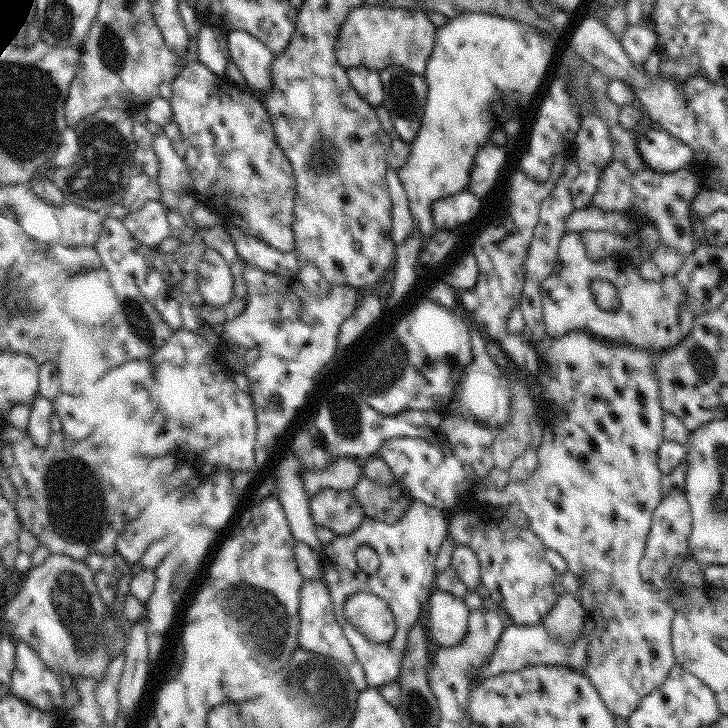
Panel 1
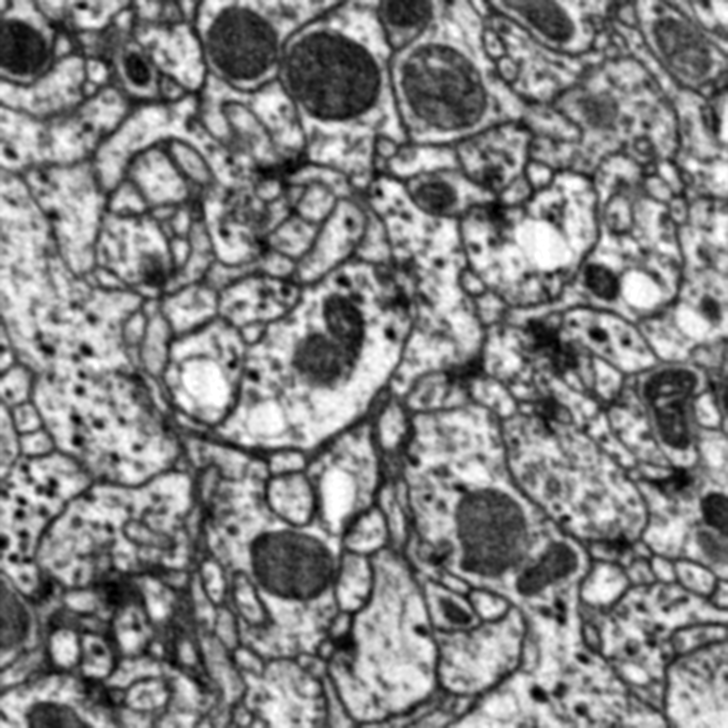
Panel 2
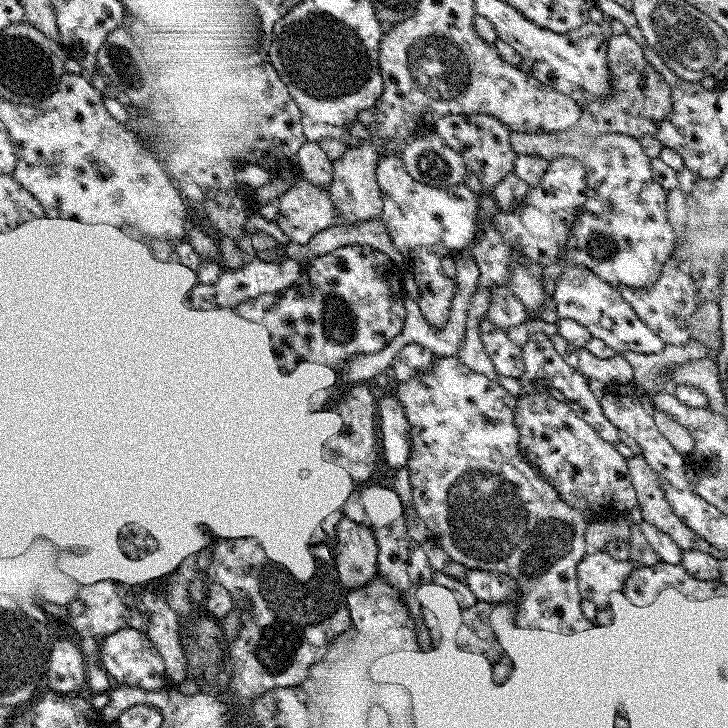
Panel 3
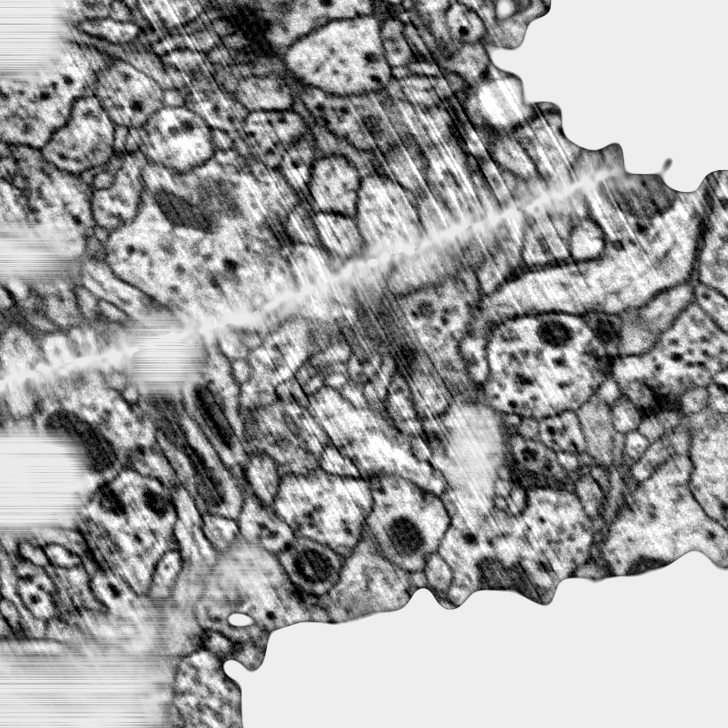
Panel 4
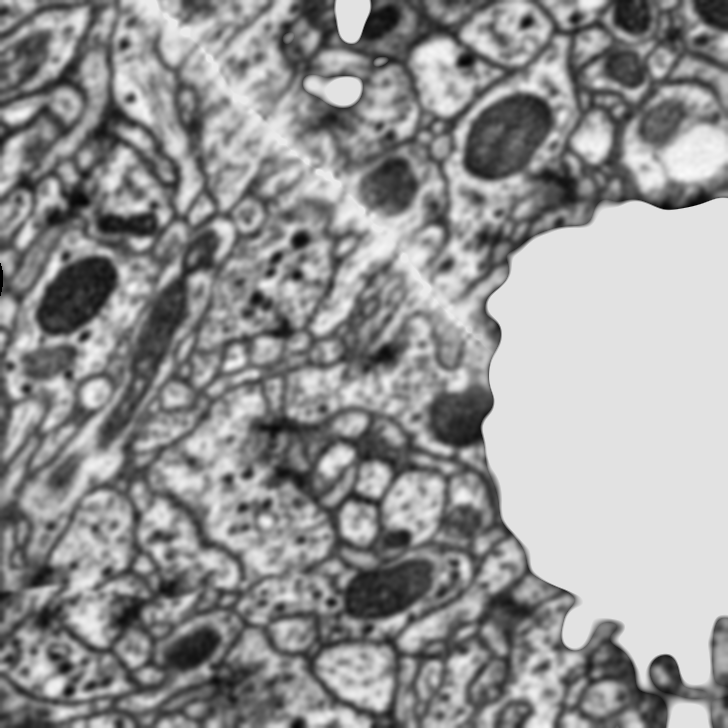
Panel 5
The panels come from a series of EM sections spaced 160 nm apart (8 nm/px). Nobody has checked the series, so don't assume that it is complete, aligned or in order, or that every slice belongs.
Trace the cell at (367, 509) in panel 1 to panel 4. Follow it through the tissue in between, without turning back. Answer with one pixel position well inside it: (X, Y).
(406, 522)

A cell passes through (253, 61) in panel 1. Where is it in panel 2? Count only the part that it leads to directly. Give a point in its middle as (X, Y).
(605, 583)

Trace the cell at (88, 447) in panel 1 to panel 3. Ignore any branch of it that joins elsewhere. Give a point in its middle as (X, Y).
(639, 101)

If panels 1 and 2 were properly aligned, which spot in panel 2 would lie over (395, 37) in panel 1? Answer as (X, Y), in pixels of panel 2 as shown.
(481, 662)

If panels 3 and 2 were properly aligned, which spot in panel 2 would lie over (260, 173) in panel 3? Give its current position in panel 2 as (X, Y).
(266, 192)

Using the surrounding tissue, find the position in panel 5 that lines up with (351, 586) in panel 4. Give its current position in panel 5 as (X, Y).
(349, 150)

